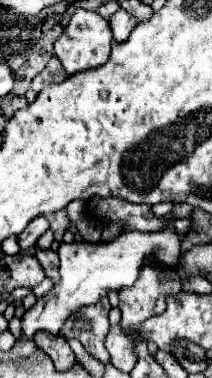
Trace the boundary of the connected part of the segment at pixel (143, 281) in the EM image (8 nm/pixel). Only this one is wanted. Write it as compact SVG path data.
M144 265L140 271L138 281L120 291L120 309L122 309L122 327L130 329L146 319L150 319L152 315L160 315L160 311L164 311L166 307L166 297L168 295L176 295L180 291L180 283L178 277L170 273L170 281L162 283L160 275L168 271L166 267L150 267Z

